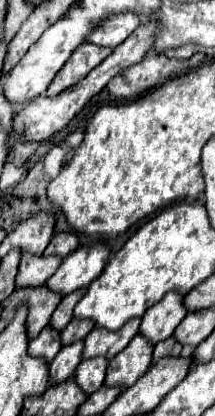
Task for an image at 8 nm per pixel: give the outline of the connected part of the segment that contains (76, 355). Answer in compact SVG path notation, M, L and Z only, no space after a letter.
M83 341L65 345L57 357L49 363L49 373L51 373L51 383L61 383L69 377L73 377L77 365L81 363L81 351L83 351Z

